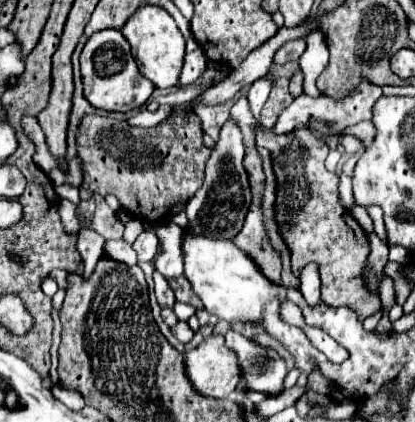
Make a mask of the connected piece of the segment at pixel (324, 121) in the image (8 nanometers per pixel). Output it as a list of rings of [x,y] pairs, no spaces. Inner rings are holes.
[[[361,83],[355,91],[351,91],[343,101],[333,101],[327,95],[321,95],[317,99],[301,95],[297,97],[287,109],[281,111],[281,115],[277,117],[275,125],[273,125],[273,133],[281,135],[281,133],[289,133],[297,127],[309,127],[313,131],[325,133],[325,135],[341,135],[341,131],[349,125],[355,125],[359,121],[371,119],[371,107],[375,105],[375,101],[381,97],[381,89],[377,85],[369,85],[369,83]]]

